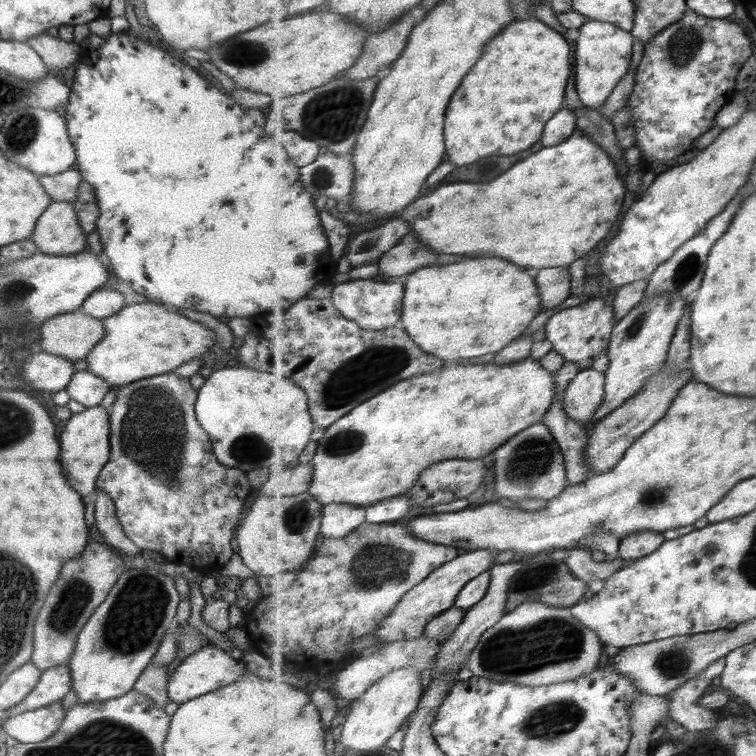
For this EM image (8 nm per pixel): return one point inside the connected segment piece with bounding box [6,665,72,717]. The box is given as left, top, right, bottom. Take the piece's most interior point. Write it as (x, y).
(54, 683)

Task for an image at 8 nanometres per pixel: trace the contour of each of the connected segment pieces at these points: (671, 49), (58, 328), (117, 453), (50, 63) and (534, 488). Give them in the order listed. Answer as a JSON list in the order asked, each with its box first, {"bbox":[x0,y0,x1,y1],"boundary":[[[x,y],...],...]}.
[{"bbox":[629,10,754,164],"boundary":[[[689,10],[684,19],[666,28],[645,48],[642,62],[636,68],[636,88],[629,106],[638,128],[637,147],[648,164],[668,164],[682,160],[686,152],[694,152],[694,148],[698,148],[698,140],[712,130],[723,107],[730,102],[732,94],[736,95],[739,74],[748,58],[754,54],[753,40],[748,36],[740,24]]]},{"bbox":[37,310,104,362],"boundary":[[[78,310],[46,319],[37,342],[44,352],[75,362],[86,358],[104,333],[102,320]]]},{"bbox":[96,371,251,573],"boundary":[[[170,371],[125,384],[117,390],[116,400],[108,413],[109,460],[102,467],[96,484],[114,501],[122,531],[138,548],[160,552],[168,562],[186,564],[199,573],[208,573],[220,571],[232,556],[235,530],[247,509],[242,492],[248,492],[246,500],[249,500],[251,479],[244,478],[244,482],[236,486],[244,474],[240,470],[222,468],[222,464],[216,462],[210,448],[212,442],[195,418],[197,391],[188,380]]]},{"bbox":[27,32,85,73],"boundary":[[[44,32],[27,40],[27,44],[42,58],[49,72],[60,73],[63,68],[76,64],[85,49],[85,45],[65,42]]]},{"bbox":[495,424,569,502],"boundary":[[[536,424],[534,427],[528,428],[521,435],[516,435],[510,439],[508,443],[500,447],[500,450],[495,453],[495,482],[496,492],[500,498],[506,497],[520,502],[524,499],[546,499],[551,501],[562,495],[569,484],[569,470],[565,454],[562,451],[561,444],[557,441],[557,437],[551,432],[551,429],[546,424]]]}]

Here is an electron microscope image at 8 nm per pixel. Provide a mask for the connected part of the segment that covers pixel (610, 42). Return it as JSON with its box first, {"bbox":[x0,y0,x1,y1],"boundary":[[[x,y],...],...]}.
{"bbox":[576,19,634,110],"boundary":[[[591,19],[579,29],[578,56],[576,56],[576,76],[578,76],[578,92],[587,107],[602,110],[609,102],[610,95],[630,72],[632,56],[634,56],[634,34],[620,28],[617,24]]]}

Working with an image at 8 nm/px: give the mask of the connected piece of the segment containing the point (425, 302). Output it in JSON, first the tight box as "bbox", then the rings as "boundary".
{"bbox":[402,258,542,362],"boundary":[[[470,258],[460,264],[421,268],[408,276],[405,286],[402,325],[422,348],[448,362],[466,361],[490,352],[499,353],[520,338],[542,312],[542,292],[538,288],[536,272],[526,272],[504,258]]]}

